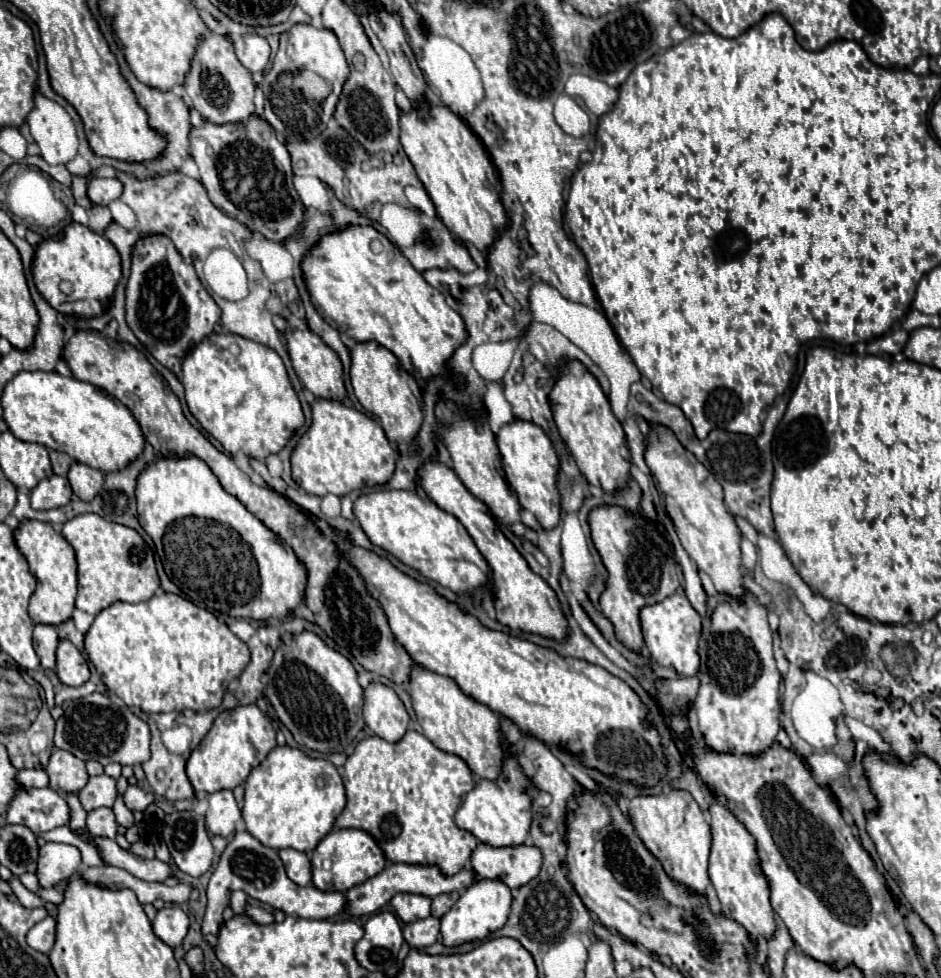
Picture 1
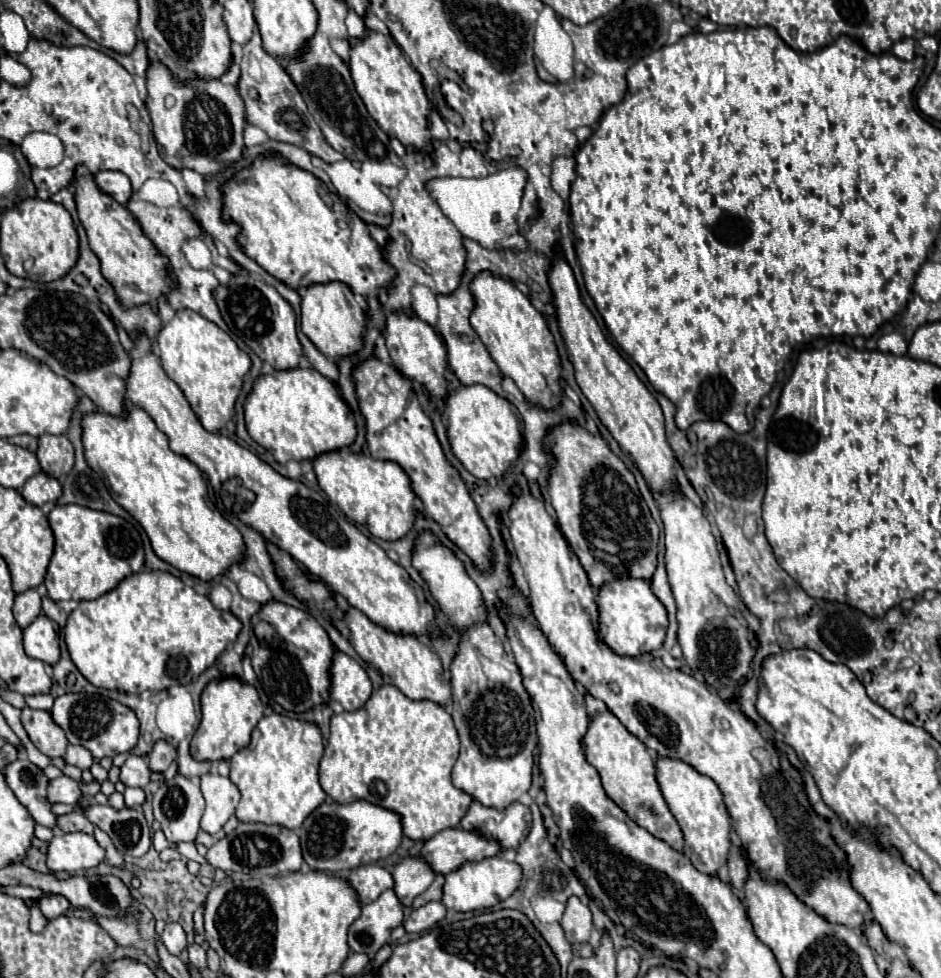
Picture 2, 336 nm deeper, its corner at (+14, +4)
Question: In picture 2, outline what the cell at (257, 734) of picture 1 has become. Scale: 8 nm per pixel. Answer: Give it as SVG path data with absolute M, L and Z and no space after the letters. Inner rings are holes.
M220 678L210 680L200 694L202 720L192 738L192 758L196 760L228 760L240 748L250 742L250 734L258 720L264 716L264 704L252 684L242 682L240 678Z

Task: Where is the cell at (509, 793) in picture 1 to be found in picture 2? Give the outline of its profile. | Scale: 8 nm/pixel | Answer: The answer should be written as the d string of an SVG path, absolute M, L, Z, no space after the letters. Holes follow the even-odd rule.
M420 532L412 548L412 566L428 584L432 598L446 614L450 624L460 632L458 650L450 664L452 684L452 718L460 736L460 754L452 768L452 782L472 798L492 808L506 808L528 792L532 782L532 752L538 744L534 710L530 696L522 686L518 668L504 656L500 644L486 644L500 640L490 622L482 592L468 576L464 564L446 548L432 532ZM492 662L510 672L510 680L496 682L486 676L484 664Z

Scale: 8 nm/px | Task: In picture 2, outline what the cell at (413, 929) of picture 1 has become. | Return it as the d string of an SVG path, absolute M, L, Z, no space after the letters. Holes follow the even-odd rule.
M428 902L418 910L412 910L412 914L404 920L406 932L424 932L430 926L438 924L446 916L446 906L442 902Z

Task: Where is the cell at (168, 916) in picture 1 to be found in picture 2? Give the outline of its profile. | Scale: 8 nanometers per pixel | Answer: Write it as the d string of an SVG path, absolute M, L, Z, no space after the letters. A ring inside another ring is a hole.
M168 924L166 930L164 930L164 934L162 934L162 942L168 948L168 952L174 954L174 956L180 956L182 950L188 946L186 934L184 934L184 930L182 930L180 924Z

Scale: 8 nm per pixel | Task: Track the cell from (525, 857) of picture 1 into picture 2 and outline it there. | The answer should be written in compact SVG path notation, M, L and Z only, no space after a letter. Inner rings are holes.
M472 802L462 818L462 828L478 830L488 838L498 840L504 850L518 848L520 842L524 842L528 836L530 824L530 808L520 802L512 802L506 806L506 810L494 810L482 806L480 802Z

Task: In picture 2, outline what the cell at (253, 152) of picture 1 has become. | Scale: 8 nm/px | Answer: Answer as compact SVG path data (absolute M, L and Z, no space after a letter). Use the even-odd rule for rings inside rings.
M150 60L146 70L146 108L152 118L152 132L158 144L160 156L174 166L192 168L202 176L214 176L228 166L228 162L236 162L242 156L244 148L244 102L236 90L236 86L226 86L220 80L204 80L194 78L190 82L180 82L170 74L170 70L158 62ZM174 96L176 104L172 108L164 106L164 98Z

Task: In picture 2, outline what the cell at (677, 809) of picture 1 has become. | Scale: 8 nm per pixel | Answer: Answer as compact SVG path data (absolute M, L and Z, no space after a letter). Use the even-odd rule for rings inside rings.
M604 710L590 720L588 730L582 738L582 748L588 764L598 770L606 796L614 800L618 808L622 808L638 826L648 830L652 836L668 842L674 850L682 850L682 830L660 792L652 756L648 754L646 746L634 734L630 734L610 710Z

